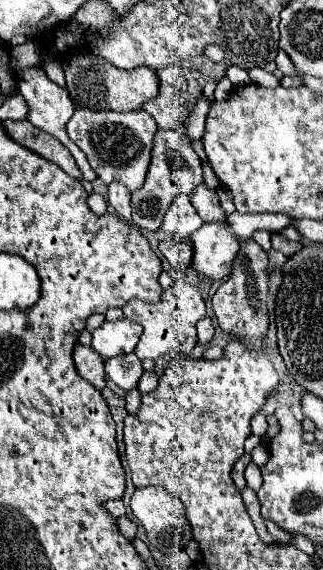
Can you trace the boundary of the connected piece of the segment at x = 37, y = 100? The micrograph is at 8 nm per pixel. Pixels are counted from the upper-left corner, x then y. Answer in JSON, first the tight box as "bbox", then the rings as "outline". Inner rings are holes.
{"bbox":[18,63,96,181],"outline":[[[40,63],[40,65],[36,65],[36,69],[22,69],[22,71],[20,71],[20,75],[18,75],[18,93],[24,97],[24,101],[26,101],[28,107],[30,107],[28,121],[30,121],[34,127],[42,129],[44,133],[50,133],[52,137],[56,137],[56,139],[72,153],[72,157],[76,159],[76,165],[78,165],[82,177],[88,179],[88,181],[94,181],[94,179],[96,179],[96,173],[92,171],[92,167],[90,167],[86,155],[84,155],[84,153],[72,143],[72,139],[66,135],[66,123],[68,123],[68,119],[70,119],[72,113],[74,113],[74,105],[72,105],[72,99],[70,99],[68,91],[66,91],[64,87],[58,87],[56,83],[52,83],[52,81],[48,79],[48,75],[44,73],[42,63]]]}

